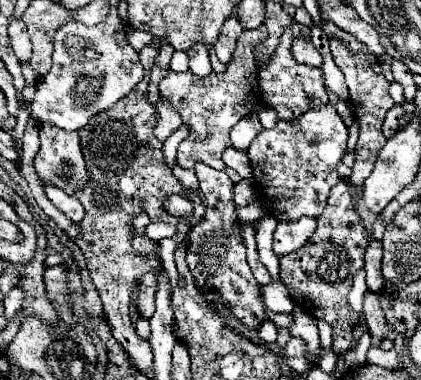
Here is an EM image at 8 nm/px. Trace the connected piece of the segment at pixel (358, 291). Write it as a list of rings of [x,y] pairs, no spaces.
[[[361,269],[357,273],[357,277],[353,279],[353,287],[351,287],[351,293],[349,293],[349,305],[361,313],[361,301],[363,301],[363,295],[367,293],[367,285],[365,285],[365,269]]]

